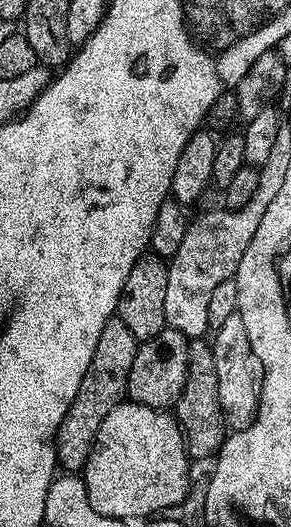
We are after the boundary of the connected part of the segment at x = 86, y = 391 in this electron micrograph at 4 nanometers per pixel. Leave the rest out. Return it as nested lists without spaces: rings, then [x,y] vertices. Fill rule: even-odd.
[[[113,318],[102,326],[102,338],[98,338],[86,378],[82,378],[82,386],[78,386],[78,394],[66,412],[66,418],[62,418],[62,426],[56,435],[56,463],[65,473],[76,474],[83,469],[96,446],[98,430],[106,414],[127,397],[130,366],[134,366],[137,347],[137,338],[130,334],[130,326],[126,326],[126,322]]]

